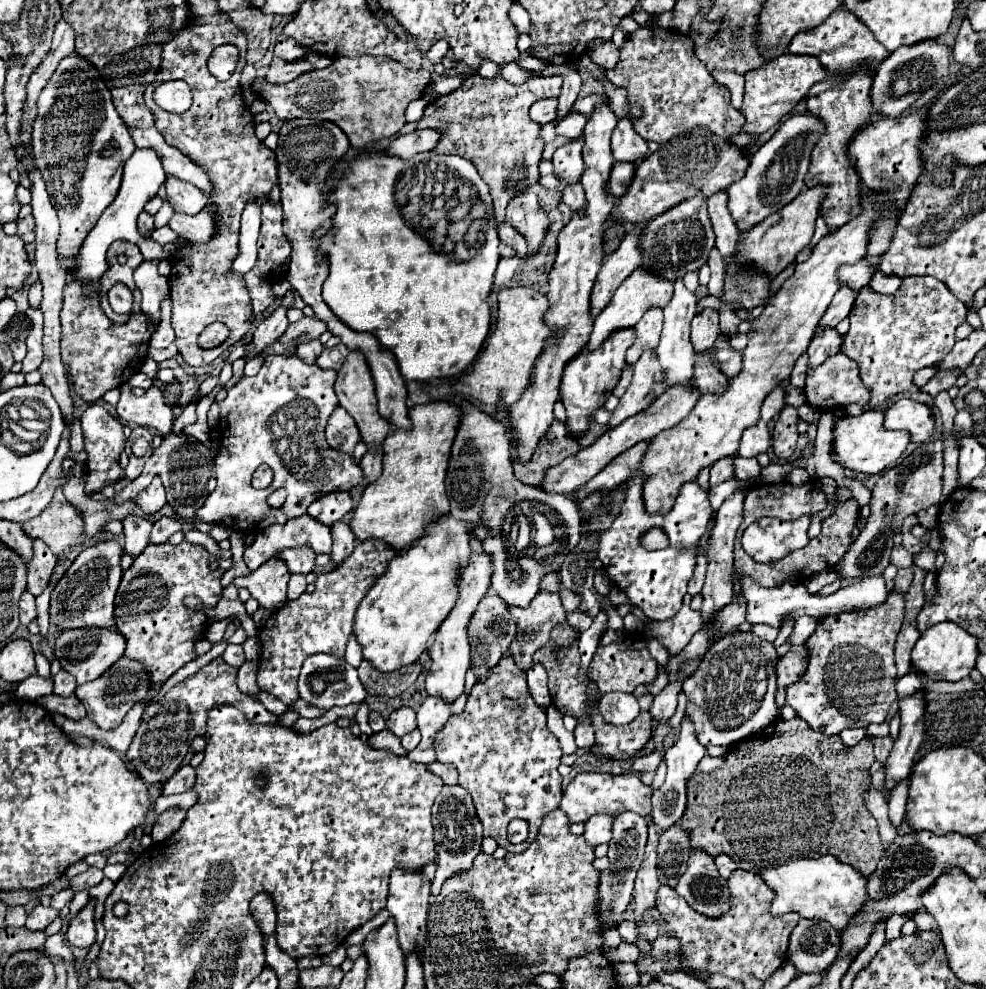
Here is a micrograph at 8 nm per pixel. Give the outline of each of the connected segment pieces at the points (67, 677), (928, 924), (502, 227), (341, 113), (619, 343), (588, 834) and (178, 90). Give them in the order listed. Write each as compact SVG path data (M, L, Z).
M59 670L55 674L55 690L53 690L53 694L57 694L57 696L69 696L69 694L75 692L75 688L77 688L77 684L75 684L75 680L73 680L73 676L69 672Z
M919 910L917 916L913 916L913 920L915 920L915 924L917 924L917 930L933 930L933 932L939 934L937 922L935 922L925 910Z
M505 222L505 224L499 224L497 230L499 230L499 238L501 238L503 244L515 248L519 256L527 256L529 246L527 246L525 238L523 238L523 236L521 236L521 234L511 226L511 224L507 224L507 222Z
M359 56L337 58L333 66L305 72L287 84L269 84L265 78L257 78L253 82L253 92L273 108L279 120L329 120L347 134L353 148L363 148L373 140L395 136L405 124L407 104L421 98L429 82L431 74L425 68L413 72L385 56Z
M633 328L613 332L601 344L601 348L597 348L593 352L583 348L583 352L567 364L565 374L563 374L563 382L561 382L561 402L567 408L567 432L569 432L569 436L581 438L589 430L591 416L595 414L597 408L601 408L605 404L607 396L613 392L613 388L619 382L621 370L625 366L625 352L633 344L633 340L635 340Z
M599 814L593 816L587 824L585 824L585 834L583 838L597 846L597 844L607 844L611 840L611 826L613 826L613 816L609 814Z
M173 80L159 84L153 92L153 100L159 108L165 108L169 112L185 112L191 106L191 90L183 80Z

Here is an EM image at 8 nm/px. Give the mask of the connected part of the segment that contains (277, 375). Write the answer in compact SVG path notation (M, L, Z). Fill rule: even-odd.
M279 354L267 356L257 376L243 378L227 392L225 400L219 402L221 438L215 456L217 488L197 512L203 522L255 534L265 526L285 524L285 520L305 514L313 500L329 492L349 492L361 482L361 468L353 458L325 444L327 420L339 406L333 390L335 378L335 370L321 370L319 366L305 364L297 356ZM263 462L271 466L275 478L269 488L255 490L251 486L251 474ZM277 488L287 488L287 502L275 510L267 504L267 496Z

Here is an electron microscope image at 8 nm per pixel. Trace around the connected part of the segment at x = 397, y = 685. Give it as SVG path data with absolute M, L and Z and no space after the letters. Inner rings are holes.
M365 660L361 662L361 666L357 668L359 672L359 680L363 682L367 694L371 696L399 696L403 690L407 690L419 676L421 666L419 664L409 664L407 668L399 668L393 674L381 674L379 670L375 670L371 664L367 664Z

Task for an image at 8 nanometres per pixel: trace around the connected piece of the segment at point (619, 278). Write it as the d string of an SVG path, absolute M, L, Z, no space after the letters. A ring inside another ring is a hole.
M637 226L631 234L627 234L621 242L621 246L607 256L607 260L601 266L601 272L595 280L593 292L591 292L591 308L593 308L593 318L609 304L613 298L613 292L629 278L629 274L641 264L641 250L639 250L639 236L641 228Z

